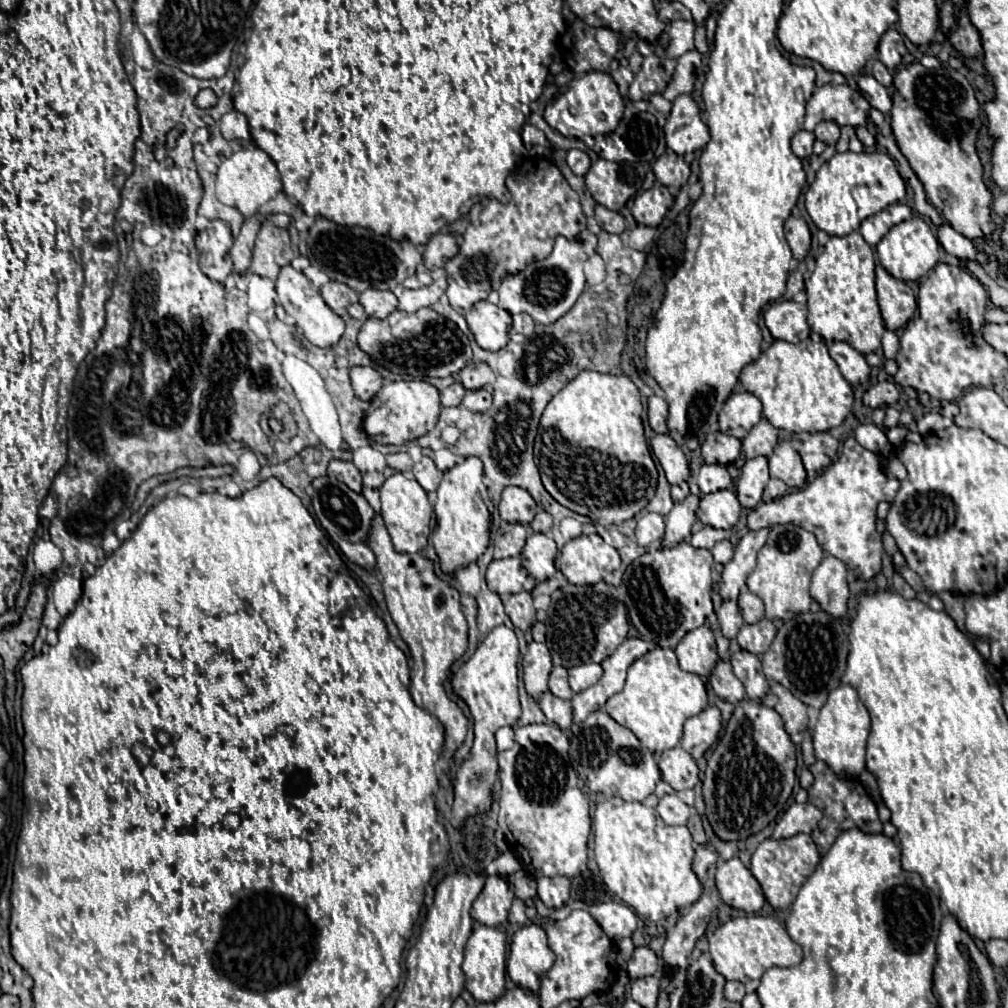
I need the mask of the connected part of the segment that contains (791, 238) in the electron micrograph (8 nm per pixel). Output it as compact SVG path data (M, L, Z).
M790 217L784 225L784 231L794 259L802 261L810 249L810 231L806 221L802 217Z

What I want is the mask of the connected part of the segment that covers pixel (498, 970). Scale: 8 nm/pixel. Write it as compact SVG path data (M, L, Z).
M474 925L474 931L466 943L462 971L466 975L466 989L478 1003L490 1003L502 997L506 991L506 933L498 927Z

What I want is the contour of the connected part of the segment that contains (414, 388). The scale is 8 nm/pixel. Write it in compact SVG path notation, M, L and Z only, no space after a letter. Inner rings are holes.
M390 381L384 383L382 389L370 401L362 427L370 443L402 445L406 441L414 441L426 435L428 431L432 431L438 421L440 409L442 409L440 393L434 385L426 381Z

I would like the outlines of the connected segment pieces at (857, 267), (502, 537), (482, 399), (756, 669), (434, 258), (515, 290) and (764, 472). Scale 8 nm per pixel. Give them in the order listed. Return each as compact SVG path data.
M858 231L828 239L824 251L816 257L814 273L806 281L808 325L824 341L844 341L862 355L881 346L886 328L876 301L874 267L874 251Z
M502 521L496 539L494 539L494 559L504 557L516 557L520 555L524 543L526 543L528 531L520 523L506 523Z
M486 389L468 391L468 393L464 395L464 401L462 401L462 405L464 405L468 411L482 413L482 411L490 409L490 405L492 405L492 395L490 395Z
M738 651L738 653L732 655L730 665L732 665L734 675L746 687L746 695L750 699L764 699L770 685L768 685L764 673L762 673L760 657L754 655L754 653L748 653L748 651Z
M438 233L430 239L430 243L424 247L422 263L428 271L442 269L444 261L454 257L458 253L456 249L456 237L450 237L450 233Z
M590 231L580 233L580 239L582 241L568 241L566 237L558 237L550 257L536 261L524 271L504 279L504 283L498 289L500 293L498 305L506 309L508 313L528 313L536 323L542 323L542 325L552 325L564 313L568 313L572 305L576 303L576 299L580 297L580 293L584 291L586 277L582 267L586 259L594 255L596 241L598 241L596 235L592 235Z
M756 457L756 459L748 459L742 475L738 479L736 485L736 495L742 507L746 509L754 509L760 501L762 501L762 491L768 483L768 461L766 457Z

